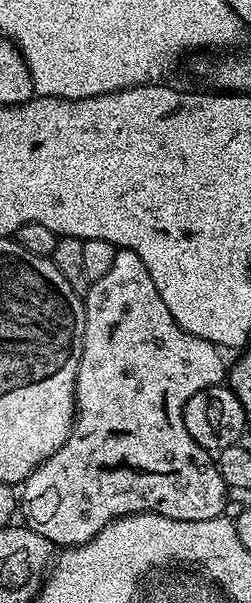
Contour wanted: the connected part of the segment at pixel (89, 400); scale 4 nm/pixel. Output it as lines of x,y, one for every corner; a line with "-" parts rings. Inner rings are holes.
126,248
120,249
115,254
115,263
112,264
111,270
107,270
107,274
103,274
103,278
92,281
89,286
89,291
84,293
83,299
85,301
85,333
83,334
83,354
79,358
79,374
77,375
77,410
73,422
73,429
67,438
67,442
63,442
63,446
59,446
59,450
55,450
55,454
51,454
51,458
47,458
39,467
25,479
25,483
19,488
19,512
20,515
25,515
24,523
35,534
43,534
43,538
47,538
54,546
60,546
62,549
76,548
79,544
86,544
91,538
95,538
99,534
99,530
103,530
113,520
118,520
120,516
133,516
136,512
154,512
155,514
163,514
167,518
175,518
183,522
199,522
207,518
215,518
222,515
225,509
225,495
227,489
223,478
217,469
217,461
203,446
199,446
199,442
195,442
195,438
191,438
191,434
187,434
187,426
183,422
183,410
187,406
187,402
191,398
191,394
199,394
199,390
210,388
216,384
222,383
227,376
227,360
224,360
222,349
217,345
207,342
203,338
199,338
195,334
191,334
187,330
183,330
175,322
175,318
171,318
171,310
167,310
163,298
159,298
159,290
155,290
155,282
151,282
151,274
147,274
147,266
143,266
143,258
139,258
139,254
135,254

